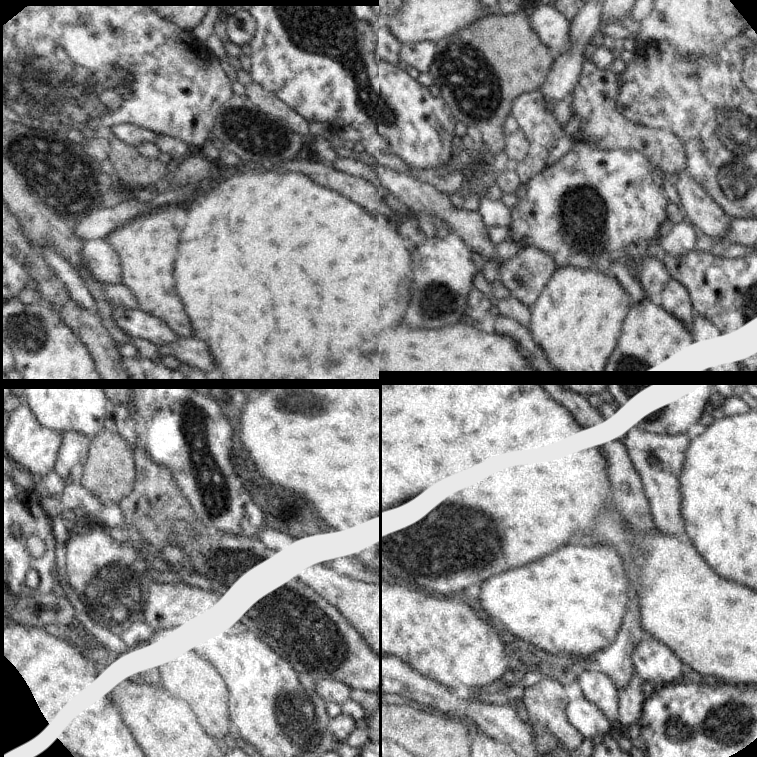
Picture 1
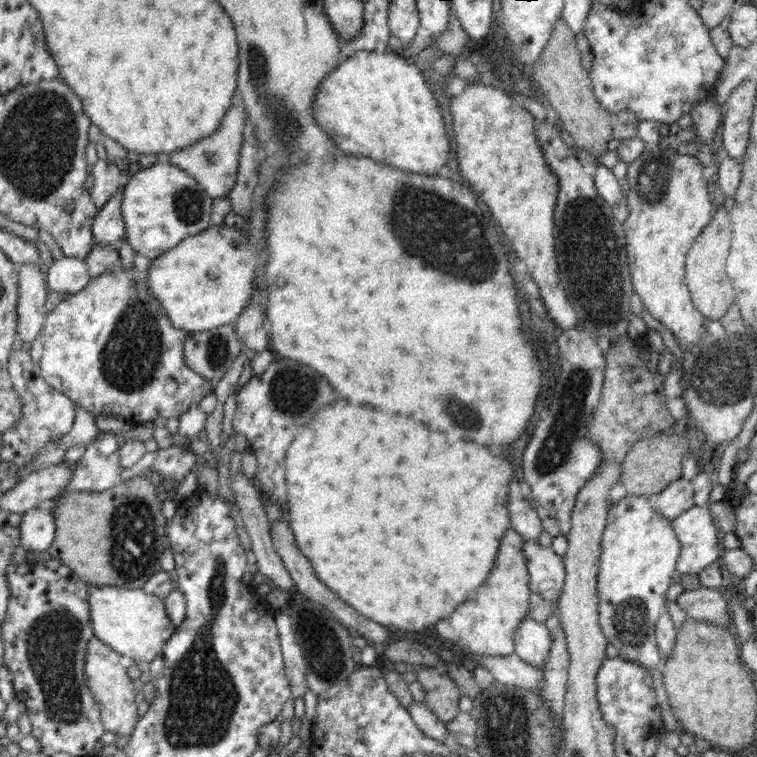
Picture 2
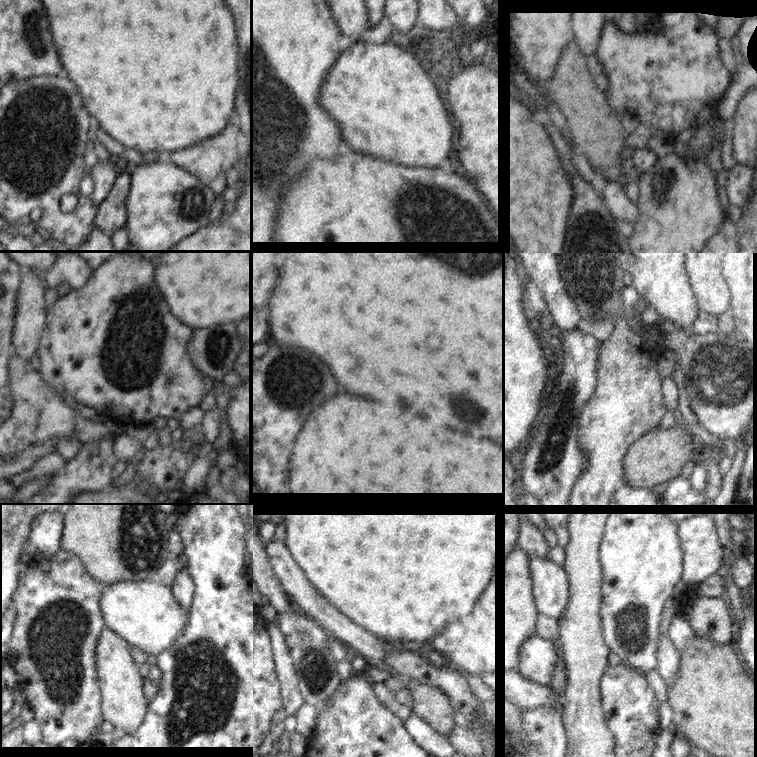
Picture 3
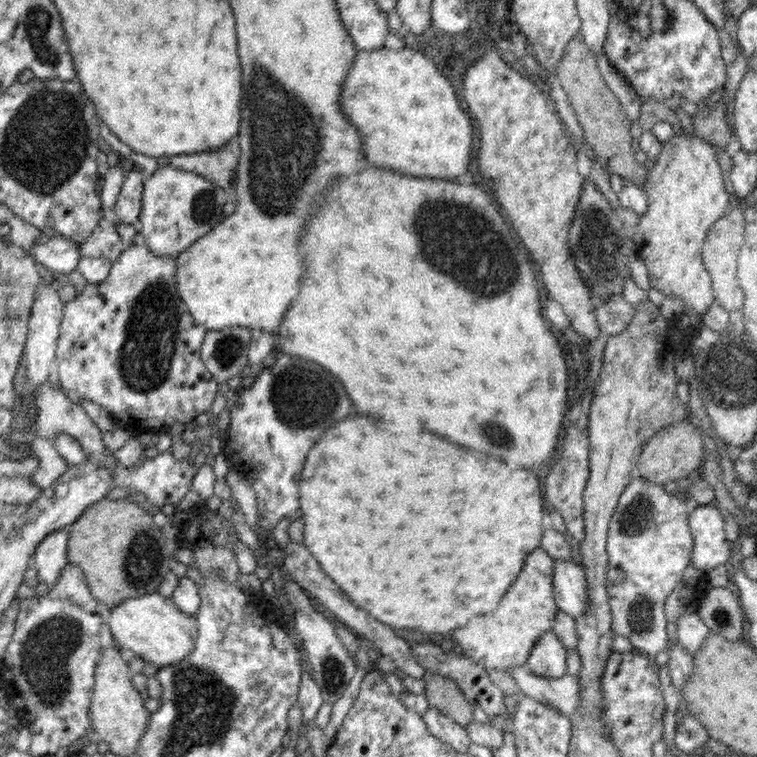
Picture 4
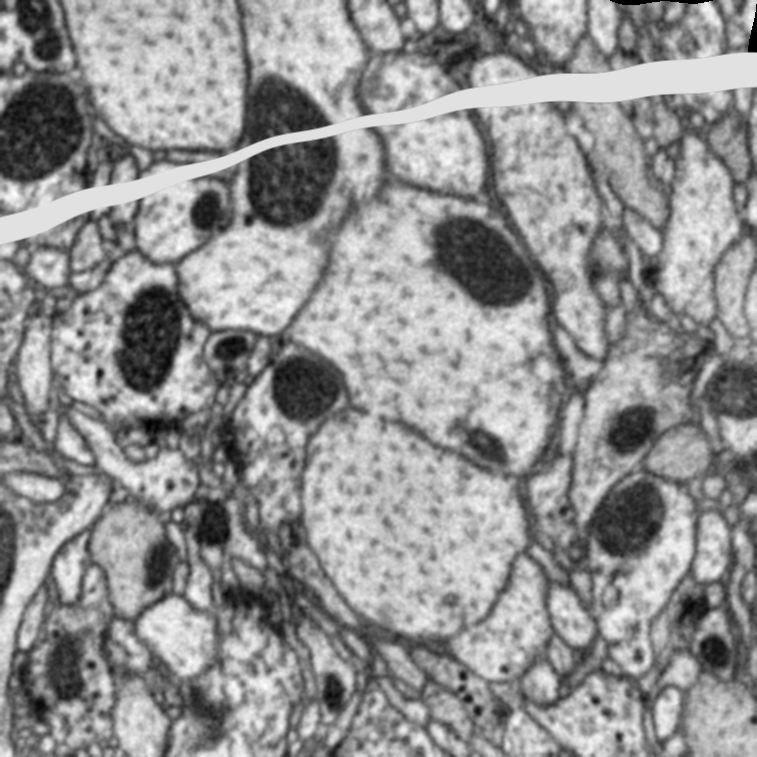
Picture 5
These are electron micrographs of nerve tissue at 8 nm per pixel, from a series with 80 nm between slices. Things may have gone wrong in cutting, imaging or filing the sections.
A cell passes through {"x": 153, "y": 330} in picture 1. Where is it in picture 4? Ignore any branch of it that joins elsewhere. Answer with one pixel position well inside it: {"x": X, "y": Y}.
{"x": 569, "y": 590}

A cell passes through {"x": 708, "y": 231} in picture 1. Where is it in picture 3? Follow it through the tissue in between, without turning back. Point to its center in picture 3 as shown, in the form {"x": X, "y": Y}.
{"x": 30, "y": 317}

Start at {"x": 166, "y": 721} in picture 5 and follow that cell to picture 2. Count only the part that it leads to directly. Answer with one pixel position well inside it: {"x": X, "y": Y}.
{"x": 112, "y": 689}

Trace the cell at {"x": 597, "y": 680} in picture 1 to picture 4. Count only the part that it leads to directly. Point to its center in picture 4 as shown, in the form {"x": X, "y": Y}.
{"x": 414, "y": 4}

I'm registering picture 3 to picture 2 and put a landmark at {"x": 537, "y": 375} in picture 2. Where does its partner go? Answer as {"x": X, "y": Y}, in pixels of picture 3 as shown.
{"x": 533, "y": 374}

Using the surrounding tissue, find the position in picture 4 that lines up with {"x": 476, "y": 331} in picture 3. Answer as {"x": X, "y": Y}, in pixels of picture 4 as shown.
{"x": 488, "y": 350}

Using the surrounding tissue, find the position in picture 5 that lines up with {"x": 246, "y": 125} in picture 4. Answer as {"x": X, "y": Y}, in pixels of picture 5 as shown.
{"x": 247, "y": 121}

